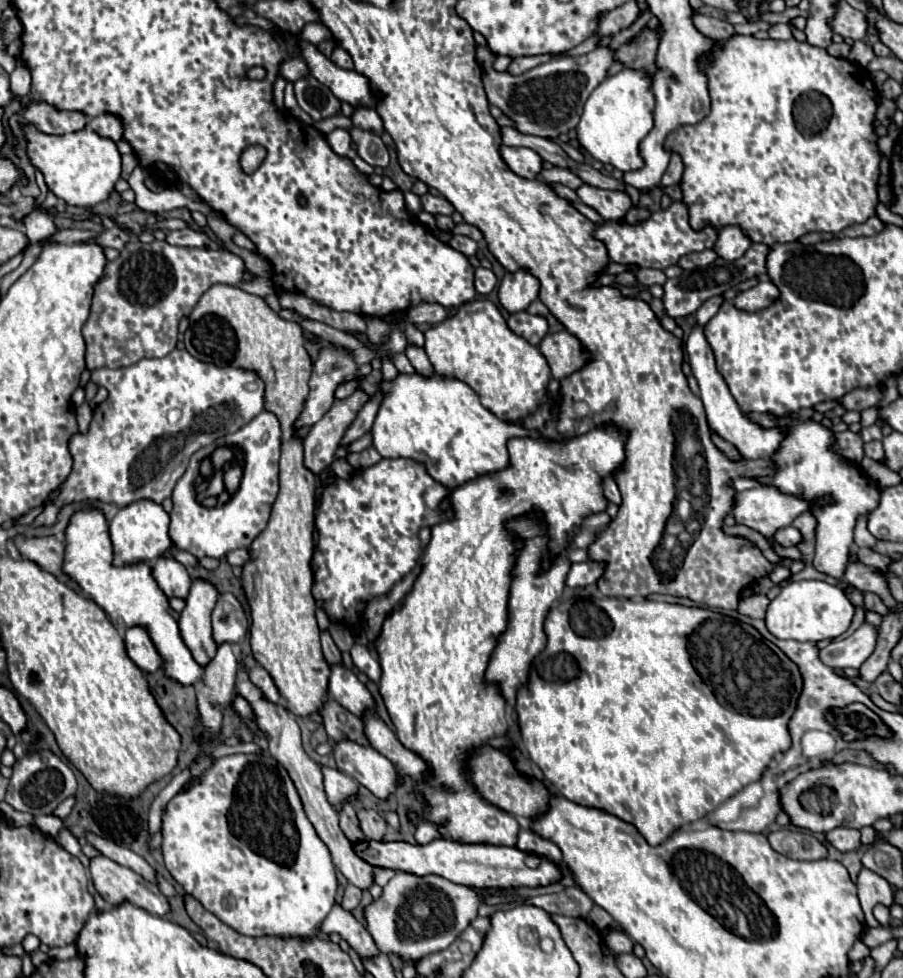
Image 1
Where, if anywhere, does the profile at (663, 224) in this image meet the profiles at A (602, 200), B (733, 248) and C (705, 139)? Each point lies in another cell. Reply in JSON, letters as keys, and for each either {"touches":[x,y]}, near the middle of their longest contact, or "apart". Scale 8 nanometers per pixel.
{"A":{"touches":[614,220]},"B":{"touches":[716,239]},"C":{"touches":[689,220]}}

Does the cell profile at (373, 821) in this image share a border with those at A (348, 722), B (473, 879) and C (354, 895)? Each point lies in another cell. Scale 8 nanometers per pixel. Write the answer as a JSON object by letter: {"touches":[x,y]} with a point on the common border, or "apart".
{"A":"apart","B":{"touches":[375,840]},"C":"apart"}

